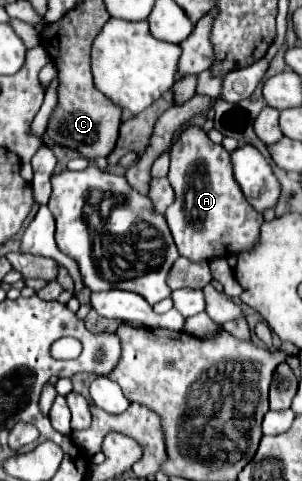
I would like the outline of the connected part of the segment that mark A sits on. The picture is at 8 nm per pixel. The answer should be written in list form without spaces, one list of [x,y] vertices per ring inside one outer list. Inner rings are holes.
[[[188,126],[172,144],[170,158],[170,184],[176,200],[164,216],[180,254],[190,260],[210,260],[250,250],[258,242],[264,218],[246,202],[232,174],[230,152],[214,144],[202,128]]]

